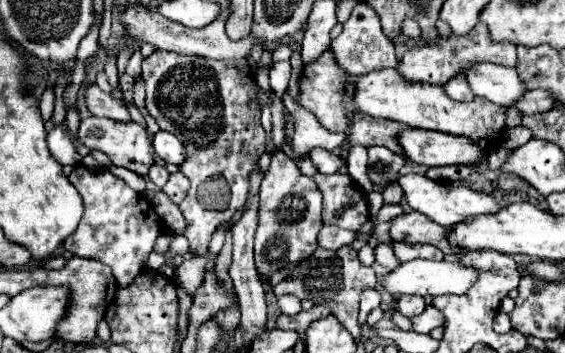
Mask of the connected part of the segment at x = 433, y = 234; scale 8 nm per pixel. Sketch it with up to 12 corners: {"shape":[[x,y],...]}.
{"shape":[[420,212],[392,222],[394,242],[432,244],[462,254],[448,242],[448,228]]}

